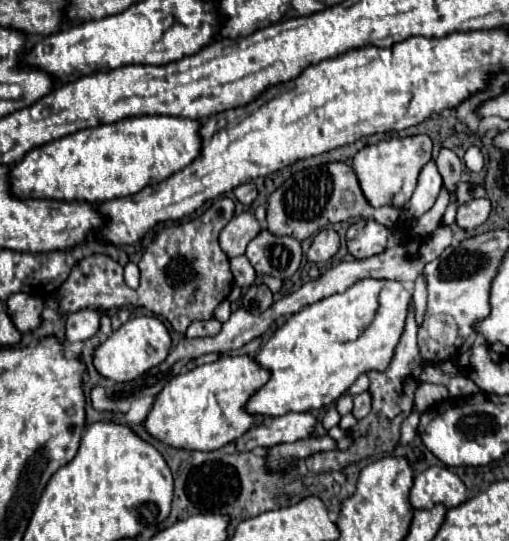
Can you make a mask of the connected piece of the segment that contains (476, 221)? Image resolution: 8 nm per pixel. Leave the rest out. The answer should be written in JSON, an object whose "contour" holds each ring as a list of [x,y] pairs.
{"contour":[[[472,199],[468,203],[462,203],[458,207],[458,215],[456,215],[456,223],[462,229],[476,229],[480,227],[490,215],[490,203],[488,199]]]}

